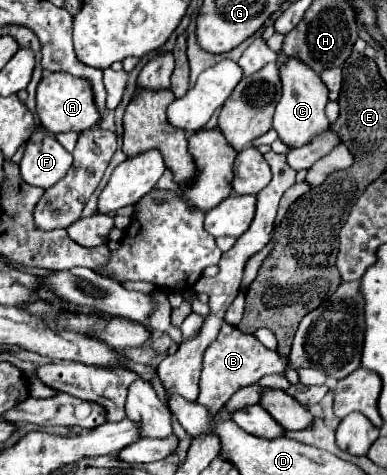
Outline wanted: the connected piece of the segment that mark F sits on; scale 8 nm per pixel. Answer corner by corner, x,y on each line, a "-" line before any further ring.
36,129
28,139
20,161
20,175
28,185
48,189
56,185
72,167
72,155
44,129

